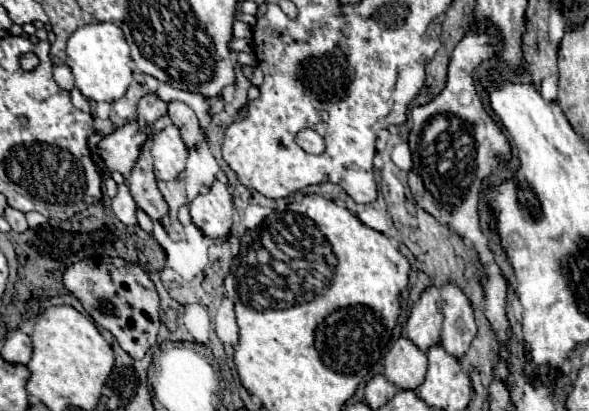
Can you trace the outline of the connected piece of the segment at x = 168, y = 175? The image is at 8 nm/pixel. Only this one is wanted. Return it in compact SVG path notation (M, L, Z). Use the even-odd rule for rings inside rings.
M167 126L153 136L153 168L157 180L175 180L179 172L185 170L187 146L179 136L175 126Z

